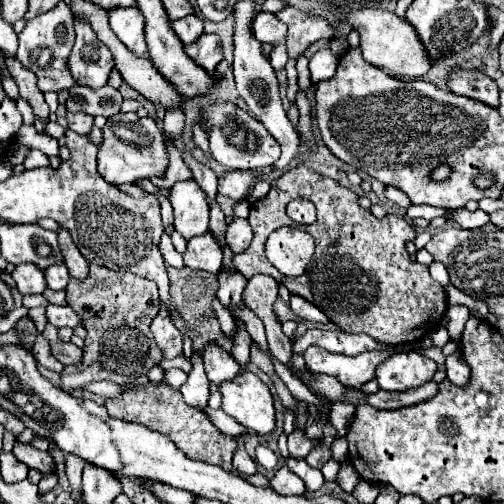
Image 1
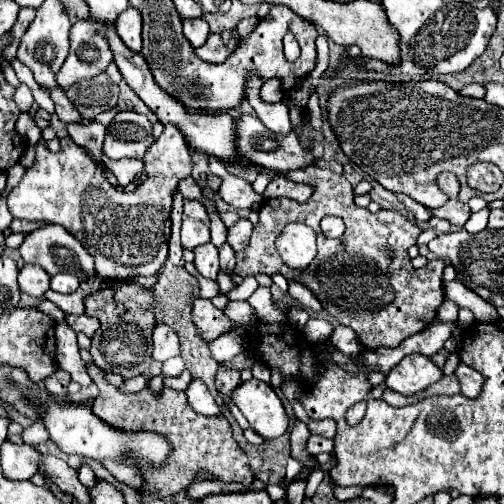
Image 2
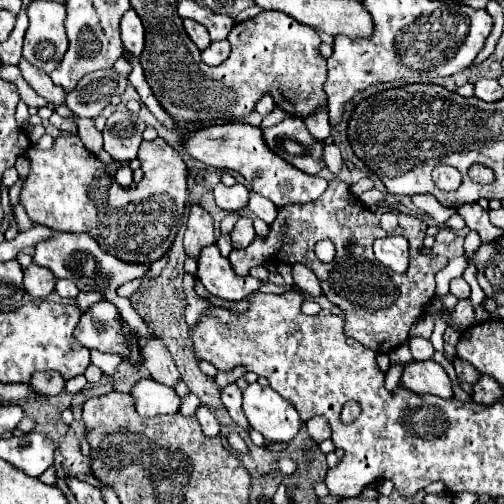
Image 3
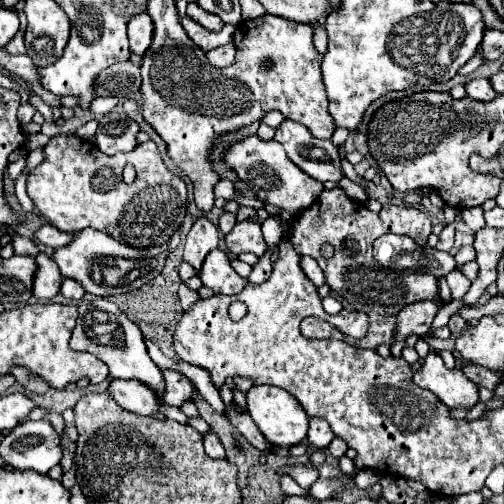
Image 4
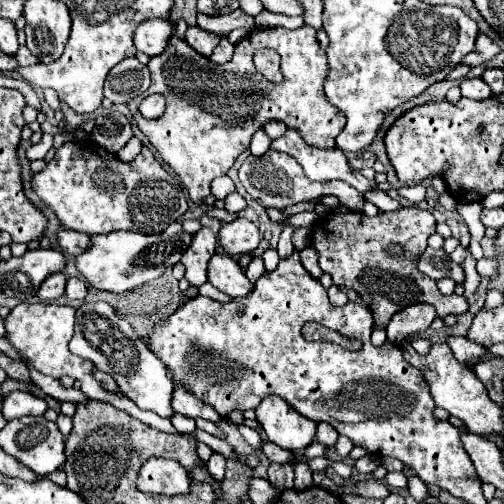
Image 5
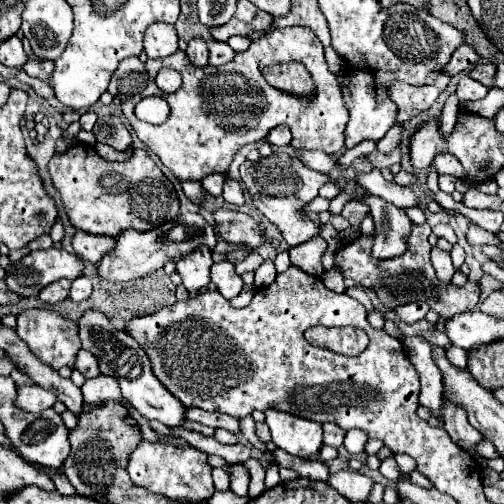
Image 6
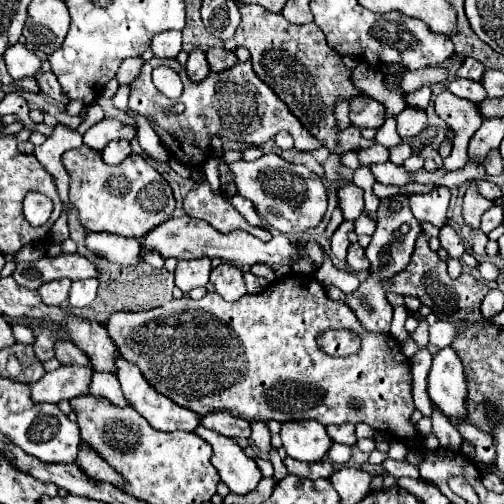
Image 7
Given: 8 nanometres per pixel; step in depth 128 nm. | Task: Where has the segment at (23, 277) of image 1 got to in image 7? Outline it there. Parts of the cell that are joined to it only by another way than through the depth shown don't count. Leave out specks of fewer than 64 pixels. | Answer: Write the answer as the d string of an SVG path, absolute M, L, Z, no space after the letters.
M60 278L60 280L42 284L38 288L38 294L42 296L42 302L48 306L62 306L68 300L68 288L70 288L70 280Z

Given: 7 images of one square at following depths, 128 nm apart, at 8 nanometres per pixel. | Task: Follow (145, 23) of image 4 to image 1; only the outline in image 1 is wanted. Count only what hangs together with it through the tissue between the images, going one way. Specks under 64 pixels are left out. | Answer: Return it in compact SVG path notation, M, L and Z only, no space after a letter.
M138 8L110 10L110 28L124 42L124 46L136 54L146 54L144 44L144 16Z

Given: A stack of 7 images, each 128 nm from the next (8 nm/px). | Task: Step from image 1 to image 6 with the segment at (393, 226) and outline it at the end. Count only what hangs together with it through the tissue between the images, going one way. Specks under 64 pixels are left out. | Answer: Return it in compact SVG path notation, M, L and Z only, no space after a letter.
M414 224L412 236L408 240L408 252L404 252L404 256L398 256L396 260L376 260L376 258L372 258L370 248L372 248L372 238L374 236L368 236L368 238L366 236L360 236L354 242L344 244L336 252L334 264L340 266L344 278L350 278L356 284L374 288L374 292L378 294L380 302L386 308L398 308L400 304L416 302L416 296L422 296L422 300L434 312L444 310L440 306L458 306L456 312L460 312L462 308L468 310L468 306L470 308L476 306L480 302L480 286L478 284L466 282L464 286L454 286L454 284L442 284L436 278L436 272L434 272L432 262L430 262L430 244L428 244L430 232L432 232L432 228L428 224L424 224L424 226Z

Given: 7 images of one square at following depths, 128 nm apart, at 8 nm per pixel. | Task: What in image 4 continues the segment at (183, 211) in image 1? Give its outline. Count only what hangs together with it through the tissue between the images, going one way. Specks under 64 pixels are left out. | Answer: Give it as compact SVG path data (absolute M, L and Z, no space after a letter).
M198 218L186 236L184 262L188 262L196 274L202 270L202 262L210 250L218 248L218 228L208 218Z

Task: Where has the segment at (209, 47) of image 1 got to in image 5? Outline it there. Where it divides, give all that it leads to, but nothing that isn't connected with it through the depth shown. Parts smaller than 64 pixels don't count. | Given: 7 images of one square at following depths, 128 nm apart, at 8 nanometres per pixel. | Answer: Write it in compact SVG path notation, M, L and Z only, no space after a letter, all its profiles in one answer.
M224 38L224 40L220 40L220 44L214 48L210 60L212 60L214 64L224 64L224 62L228 62L228 60L232 58L232 54L234 54L234 46Z

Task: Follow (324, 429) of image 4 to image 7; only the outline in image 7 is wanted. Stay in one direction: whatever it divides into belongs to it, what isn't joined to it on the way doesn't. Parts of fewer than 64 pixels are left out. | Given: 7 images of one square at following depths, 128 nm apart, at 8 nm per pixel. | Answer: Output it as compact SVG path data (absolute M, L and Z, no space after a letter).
M338 424L338 426L328 426L326 428L330 438L334 442L342 442L342 444L348 444L348 446L354 446L358 442L356 434L354 434L354 426L352 424Z

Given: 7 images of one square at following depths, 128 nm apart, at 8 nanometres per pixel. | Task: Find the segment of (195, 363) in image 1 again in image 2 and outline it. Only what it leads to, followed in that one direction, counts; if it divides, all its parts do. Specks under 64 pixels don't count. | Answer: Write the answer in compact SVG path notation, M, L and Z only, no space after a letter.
M192 380L186 396L188 396L188 404L194 408L194 412L198 412L202 416L218 416L220 414L218 404L212 400L210 392L204 388L204 384L200 384L200 380Z

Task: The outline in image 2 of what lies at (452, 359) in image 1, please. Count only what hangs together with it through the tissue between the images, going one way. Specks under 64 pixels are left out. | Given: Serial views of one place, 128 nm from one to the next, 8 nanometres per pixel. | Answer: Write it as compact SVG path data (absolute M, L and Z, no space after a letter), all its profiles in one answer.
M460 362L454 374L458 376L462 394L464 394L466 398L476 398L476 396L482 392L484 376L480 376L480 372L476 372L474 368L468 368L464 362Z

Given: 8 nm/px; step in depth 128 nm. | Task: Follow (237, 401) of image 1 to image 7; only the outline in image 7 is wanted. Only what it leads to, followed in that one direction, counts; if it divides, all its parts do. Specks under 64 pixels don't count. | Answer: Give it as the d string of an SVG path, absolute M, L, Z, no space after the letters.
M316 420L282 424L280 436L286 454L300 462L320 462L332 446L326 428Z

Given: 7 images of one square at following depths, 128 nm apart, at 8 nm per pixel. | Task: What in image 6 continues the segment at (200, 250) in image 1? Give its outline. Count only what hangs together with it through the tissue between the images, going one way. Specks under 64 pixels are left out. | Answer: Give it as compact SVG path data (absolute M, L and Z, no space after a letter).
M220 262L212 266L212 282L224 298L234 298L242 290L242 278L236 274L232 262Z

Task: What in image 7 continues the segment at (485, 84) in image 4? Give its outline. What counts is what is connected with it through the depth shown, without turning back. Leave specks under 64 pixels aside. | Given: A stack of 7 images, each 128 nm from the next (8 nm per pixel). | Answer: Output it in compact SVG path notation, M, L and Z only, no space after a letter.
M454 78L450 84L448 84L448 90L460 98L466 98L466 100L472 100L472 102L482 102L486 96L484 96L484 88L480 82L474 82L474 80L468 80L468 78Z

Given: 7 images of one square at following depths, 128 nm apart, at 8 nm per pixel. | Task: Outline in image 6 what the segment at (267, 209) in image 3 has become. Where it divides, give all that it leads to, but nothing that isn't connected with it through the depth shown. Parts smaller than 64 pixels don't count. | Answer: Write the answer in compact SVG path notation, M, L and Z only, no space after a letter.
M265 260L255 271L254 286L256 288L265 288L269 286L277 276L275 265L270 260Z

